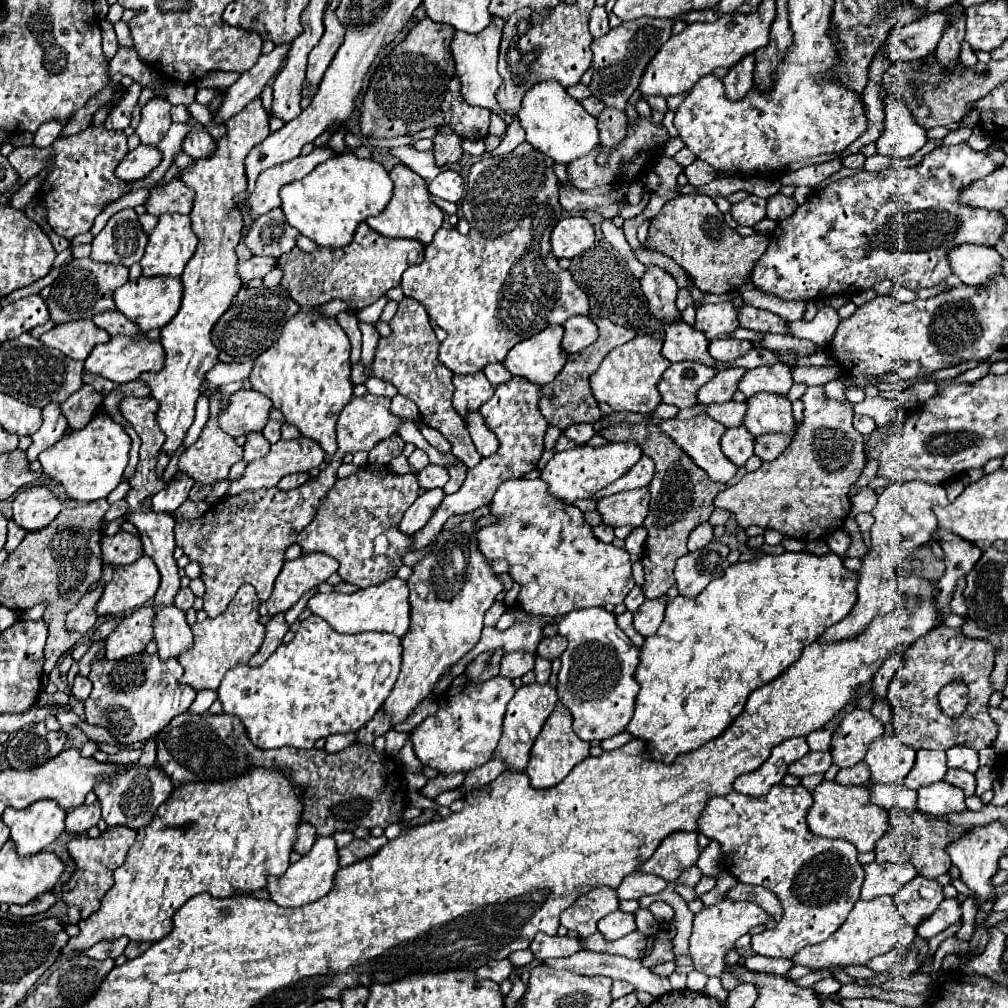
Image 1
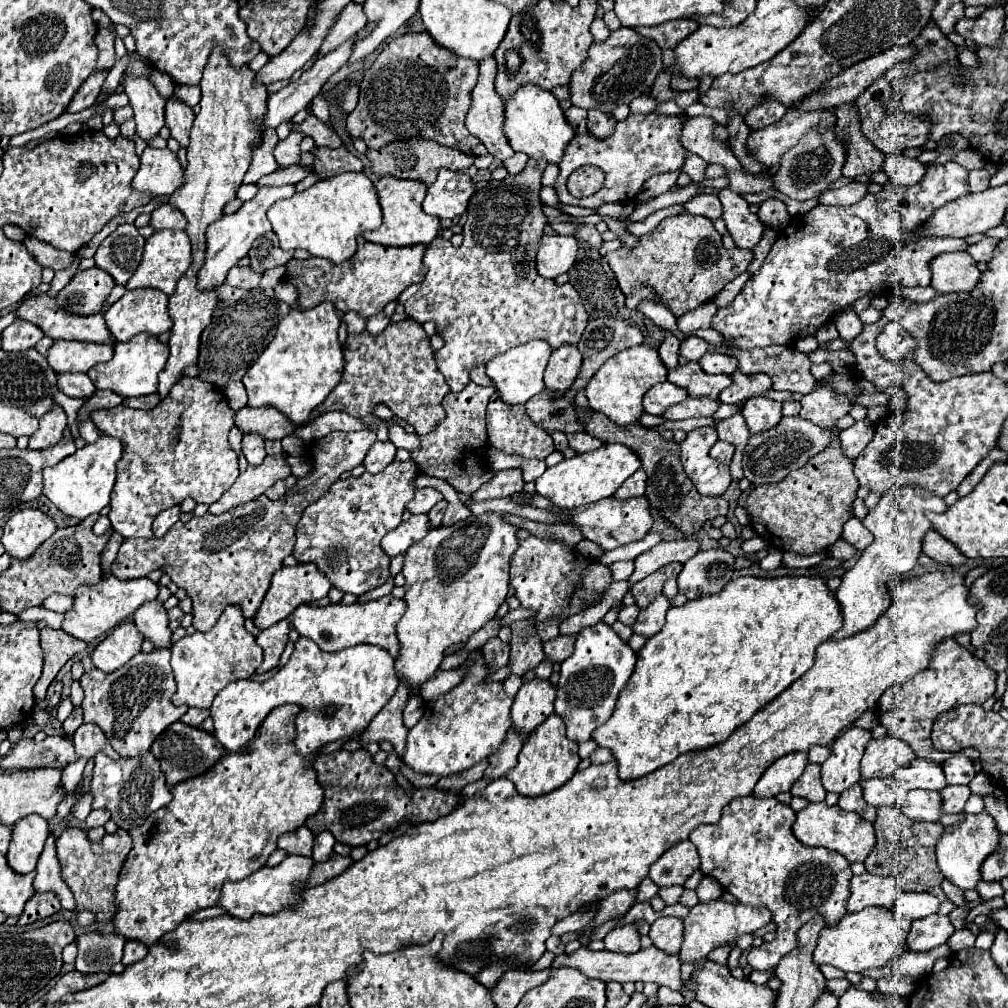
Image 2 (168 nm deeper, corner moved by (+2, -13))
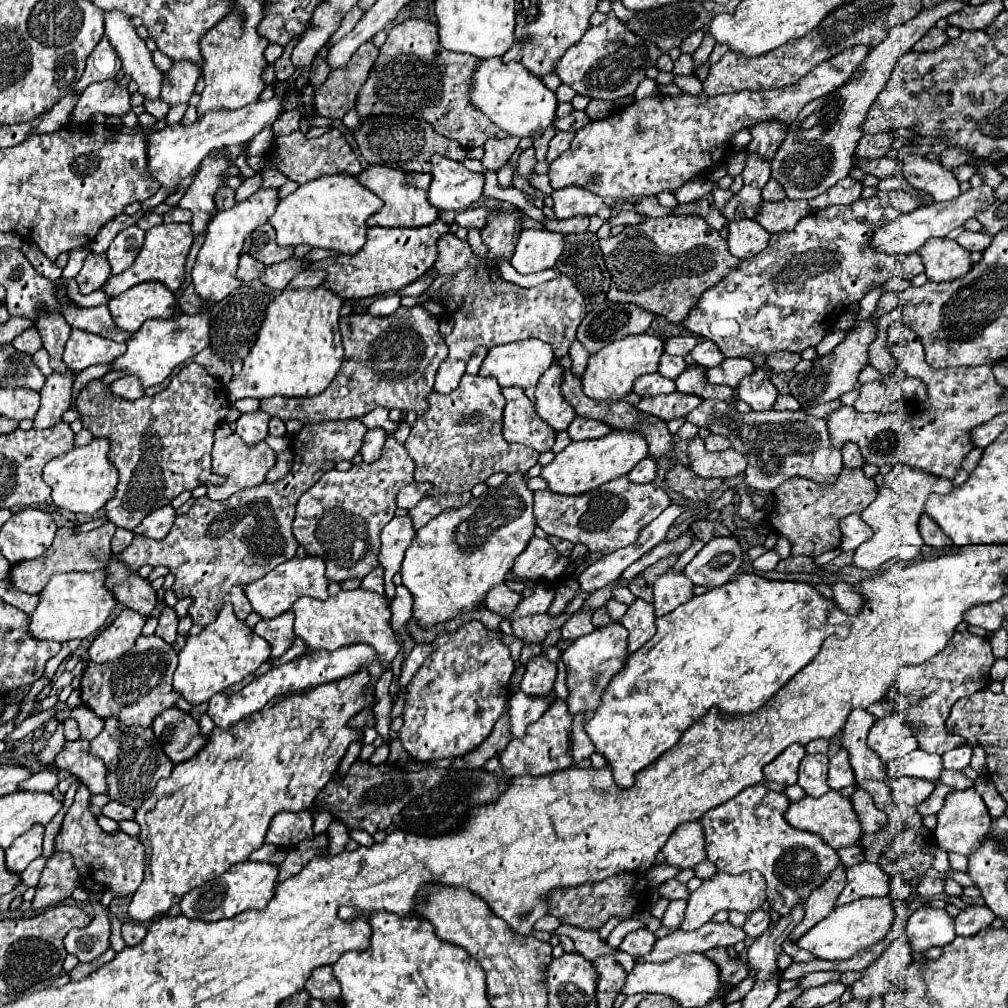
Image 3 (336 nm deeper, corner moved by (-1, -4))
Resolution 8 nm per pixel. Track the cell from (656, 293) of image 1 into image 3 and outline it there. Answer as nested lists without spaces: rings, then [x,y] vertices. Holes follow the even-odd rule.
[[[663,355],[663,357],[661,357],[661,363],[659,363],[659,373],[661,373],[663,377],[675,381],[675,379],[683,373],[685,367],[687,367],[687,365],[685,365],[685,359],[683,359],[683,357]]]

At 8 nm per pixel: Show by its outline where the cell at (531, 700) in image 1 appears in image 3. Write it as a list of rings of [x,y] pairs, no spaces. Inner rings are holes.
[[[545,655],[531,657],[525,665],[525,675],[521,679],[521,691],[527,695],[547,695],[553,691],[557,677],[557,665],[551,663]]]

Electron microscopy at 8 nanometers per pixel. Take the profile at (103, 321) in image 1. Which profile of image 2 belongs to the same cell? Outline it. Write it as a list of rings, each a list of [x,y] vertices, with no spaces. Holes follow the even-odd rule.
[[[46,294],[24,298],[24,302],[18,306],[18,318],[34,322],[50,338],[82,340],[82,342],[98,342],[98,344],[116,342],[110,336],[110,330],[102,314],[92,314],[92,316],[68,314],[56,304],[56,298],[50,298]]]

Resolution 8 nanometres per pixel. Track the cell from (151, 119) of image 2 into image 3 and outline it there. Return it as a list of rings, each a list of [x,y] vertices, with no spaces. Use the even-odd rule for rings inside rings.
[[[117,9],[103,11],[105,35],[113,49],[117,51],[123,71],[139,85],[139,93],[145,99],[157,99],[161,93],[163,73],[155,67],[151,51],[145,47],[145,41],[137,35],[137,29],[131,25],[131,17],[119,13]]]

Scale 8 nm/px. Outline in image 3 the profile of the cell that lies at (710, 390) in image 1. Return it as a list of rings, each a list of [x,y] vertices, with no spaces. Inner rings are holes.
[[[671,393],[671,395],[657,395],[657,397],[641,397],[641,401],[635,405],[639,411],[661,417],[663,421],[671,421],[677,417],[685,417],[691,413],[703,399],[691,397],[685,393]]]

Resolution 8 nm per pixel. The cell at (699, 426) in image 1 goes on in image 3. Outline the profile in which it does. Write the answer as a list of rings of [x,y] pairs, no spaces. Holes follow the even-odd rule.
[[[693,437],[689,441],[689,459],[691,459],[691,471],[705,479],[711,479],[711,477],[727,479],[727,477],[745,473],[747,469],[747,459],[741,453],[737,453],[735,449],[709,453],[701,437]]]

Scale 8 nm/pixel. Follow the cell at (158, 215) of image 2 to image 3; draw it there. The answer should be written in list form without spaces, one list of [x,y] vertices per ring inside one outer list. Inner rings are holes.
[[[175,207],[173,211],[165,213],[165,223],[191,223],[191,213],[181,209],[181,207]]]

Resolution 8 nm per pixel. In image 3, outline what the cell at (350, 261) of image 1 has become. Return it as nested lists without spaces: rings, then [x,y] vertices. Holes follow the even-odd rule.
[[[441,219],[433,221],[431,225],[415,227],[415,229],[369,227],[367,243],[359,253],[315,261],[311,269],[327,271],[325,287],[337,293],[341,299],[363,299],[363,297],[373,297],[387,291],[397,291],[413,283],[415,279],[419,279],[435,265],[437,241],[447,231],[449,227]]]

